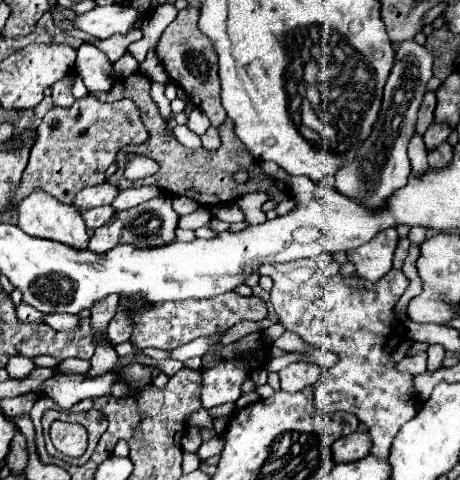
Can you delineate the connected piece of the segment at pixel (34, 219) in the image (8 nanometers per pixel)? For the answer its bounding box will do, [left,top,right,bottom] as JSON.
[16,190,88,248]

